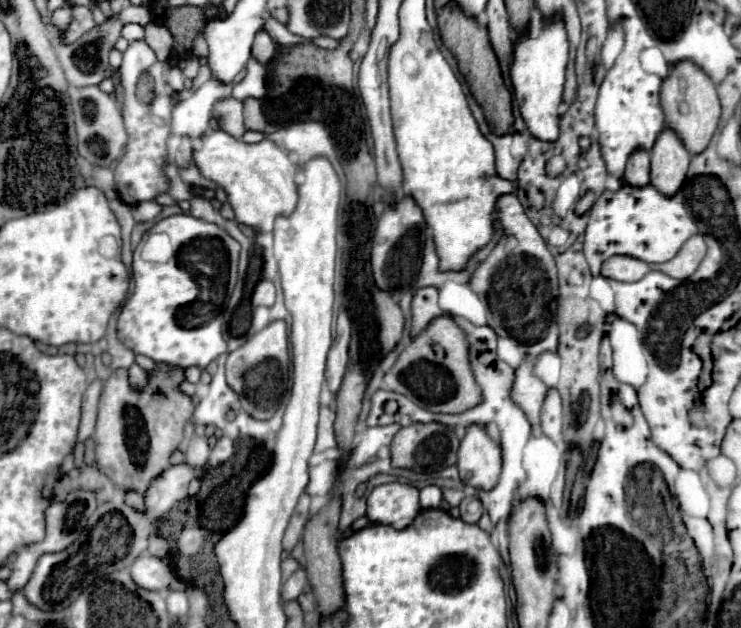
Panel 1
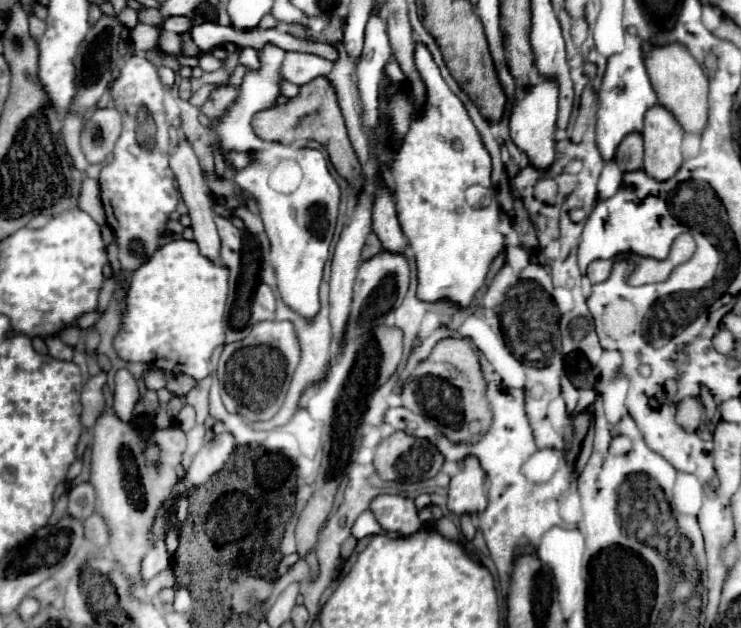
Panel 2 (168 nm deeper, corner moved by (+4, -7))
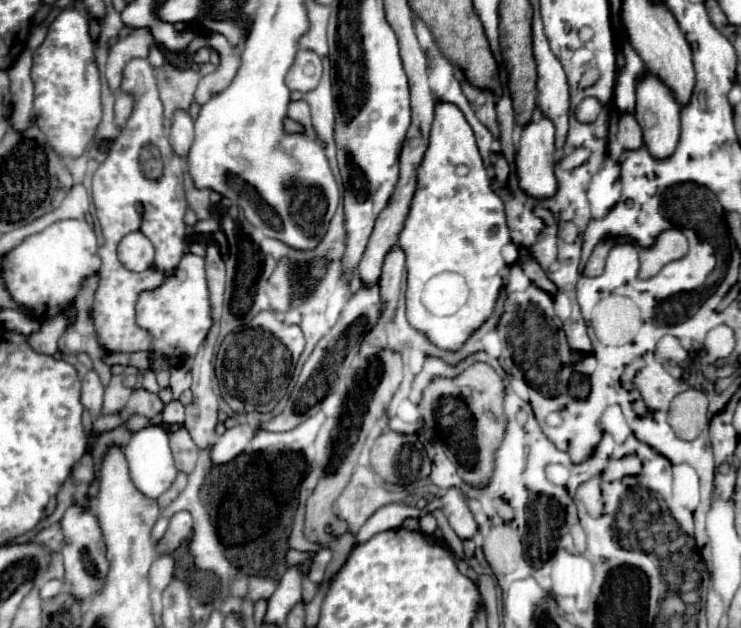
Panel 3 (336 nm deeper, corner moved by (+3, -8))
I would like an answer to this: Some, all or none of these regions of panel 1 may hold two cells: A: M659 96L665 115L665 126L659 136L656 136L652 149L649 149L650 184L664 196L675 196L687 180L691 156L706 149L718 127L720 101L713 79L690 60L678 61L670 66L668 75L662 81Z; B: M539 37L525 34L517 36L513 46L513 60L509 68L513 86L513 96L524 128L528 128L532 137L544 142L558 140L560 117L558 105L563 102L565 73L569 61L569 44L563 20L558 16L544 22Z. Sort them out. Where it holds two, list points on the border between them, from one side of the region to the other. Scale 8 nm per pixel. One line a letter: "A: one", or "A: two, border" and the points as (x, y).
A: two, border (665, 124), (675, 132), (690, 156)
B: one

